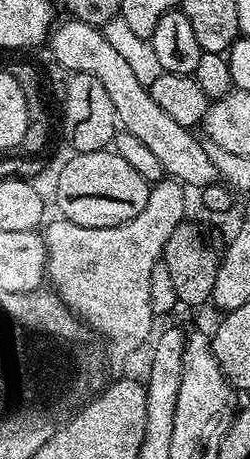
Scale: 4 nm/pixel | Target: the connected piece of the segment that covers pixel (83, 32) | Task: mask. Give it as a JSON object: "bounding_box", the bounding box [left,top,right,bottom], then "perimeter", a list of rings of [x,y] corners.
{"bounding_box":[50,19,218,187],"perimeter":[[[64,19],[57,24],[50,34],[50,46],[52,45],[52,57],[68,69],[69,74],[92,73],[106,87],[110,95],[110,103],[114,103],[114,111],[119,128],[125,133],[134,135],[140,139],[159,163],[162,163],[165,174],[185,186],[203,187],[215,185],[218,174],[214,163],[210,161],[199,136],[195,137],[193,130],[186,126],[180,126],[166,111],[154,101],[149,93],[149,86],[138,83],[134,71],[124,62],[122,55],[106,40],[103,28],[91,25],[85,21]]]}

